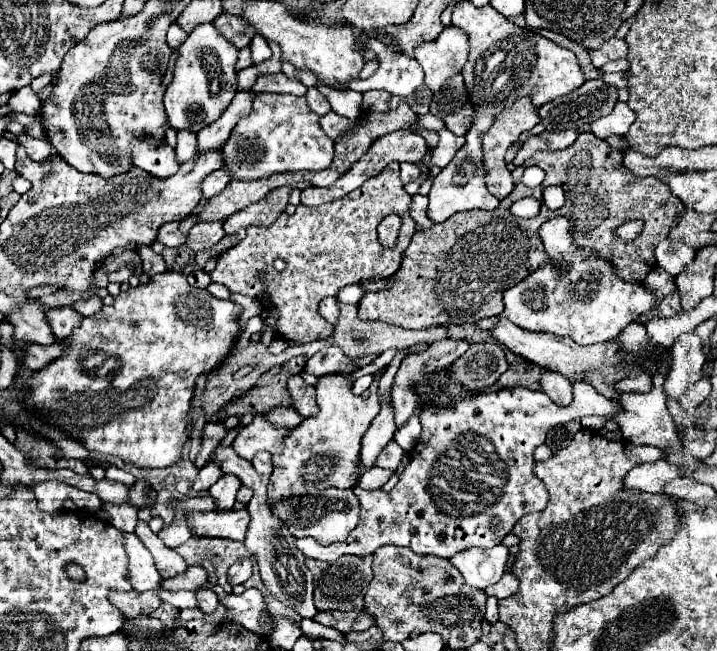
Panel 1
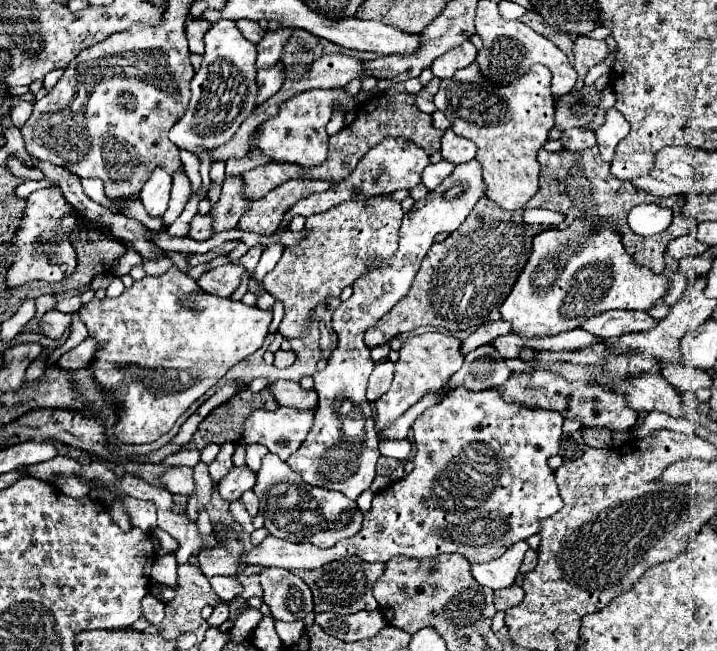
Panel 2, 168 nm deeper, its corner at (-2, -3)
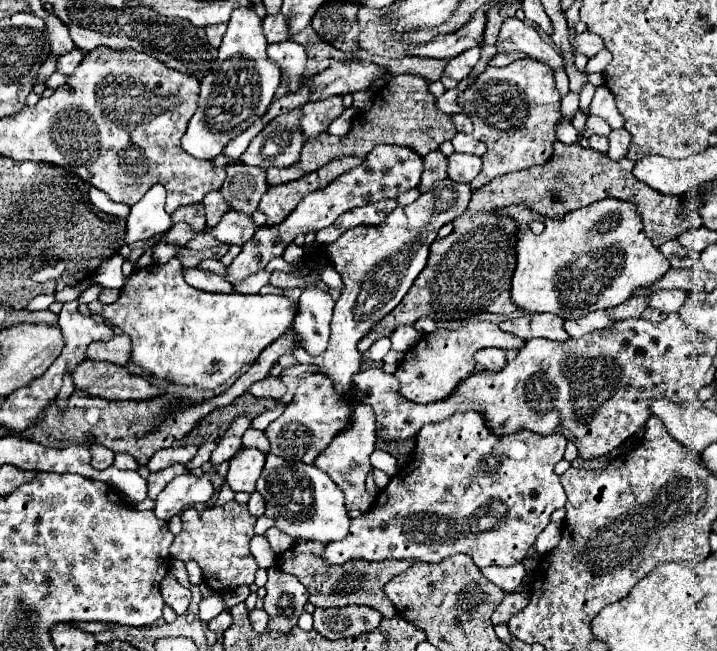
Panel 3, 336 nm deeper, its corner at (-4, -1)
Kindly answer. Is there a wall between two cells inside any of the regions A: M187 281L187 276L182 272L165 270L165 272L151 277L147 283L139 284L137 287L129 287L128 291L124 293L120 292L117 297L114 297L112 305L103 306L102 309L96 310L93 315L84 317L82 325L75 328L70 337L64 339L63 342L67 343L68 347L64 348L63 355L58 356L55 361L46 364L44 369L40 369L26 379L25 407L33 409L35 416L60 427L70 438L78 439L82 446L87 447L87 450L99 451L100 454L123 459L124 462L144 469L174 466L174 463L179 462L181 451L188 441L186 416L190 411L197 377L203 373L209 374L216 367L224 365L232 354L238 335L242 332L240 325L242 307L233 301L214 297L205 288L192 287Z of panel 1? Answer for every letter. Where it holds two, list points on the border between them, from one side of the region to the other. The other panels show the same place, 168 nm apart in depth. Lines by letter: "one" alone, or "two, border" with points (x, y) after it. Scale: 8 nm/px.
A: one

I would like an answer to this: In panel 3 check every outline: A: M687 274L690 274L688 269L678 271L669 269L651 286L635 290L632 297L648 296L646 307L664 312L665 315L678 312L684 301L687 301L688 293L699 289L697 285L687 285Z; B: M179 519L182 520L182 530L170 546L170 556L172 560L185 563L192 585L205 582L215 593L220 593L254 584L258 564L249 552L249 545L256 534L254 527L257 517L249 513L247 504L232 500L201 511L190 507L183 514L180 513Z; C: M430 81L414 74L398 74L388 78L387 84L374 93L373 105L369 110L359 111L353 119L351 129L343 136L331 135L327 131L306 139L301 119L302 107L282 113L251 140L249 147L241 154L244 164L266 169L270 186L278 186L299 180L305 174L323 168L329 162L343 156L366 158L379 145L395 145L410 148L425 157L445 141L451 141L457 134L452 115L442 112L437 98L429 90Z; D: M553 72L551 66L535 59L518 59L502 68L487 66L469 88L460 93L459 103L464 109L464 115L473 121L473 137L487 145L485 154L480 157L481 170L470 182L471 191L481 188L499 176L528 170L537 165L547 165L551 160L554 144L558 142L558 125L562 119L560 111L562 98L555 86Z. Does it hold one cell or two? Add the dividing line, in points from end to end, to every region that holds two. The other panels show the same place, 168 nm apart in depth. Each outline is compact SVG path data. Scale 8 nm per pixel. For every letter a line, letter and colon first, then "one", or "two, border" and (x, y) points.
A: two, border (688, 292), (680, 288), (665, 288), (647, 295)
B: two, border (185, 563), (192, 559), (198, 565), (203, 581)
C: two, border (306, 139), (296, 162), (284, 167), (269, 166), (265, 168)
D: one

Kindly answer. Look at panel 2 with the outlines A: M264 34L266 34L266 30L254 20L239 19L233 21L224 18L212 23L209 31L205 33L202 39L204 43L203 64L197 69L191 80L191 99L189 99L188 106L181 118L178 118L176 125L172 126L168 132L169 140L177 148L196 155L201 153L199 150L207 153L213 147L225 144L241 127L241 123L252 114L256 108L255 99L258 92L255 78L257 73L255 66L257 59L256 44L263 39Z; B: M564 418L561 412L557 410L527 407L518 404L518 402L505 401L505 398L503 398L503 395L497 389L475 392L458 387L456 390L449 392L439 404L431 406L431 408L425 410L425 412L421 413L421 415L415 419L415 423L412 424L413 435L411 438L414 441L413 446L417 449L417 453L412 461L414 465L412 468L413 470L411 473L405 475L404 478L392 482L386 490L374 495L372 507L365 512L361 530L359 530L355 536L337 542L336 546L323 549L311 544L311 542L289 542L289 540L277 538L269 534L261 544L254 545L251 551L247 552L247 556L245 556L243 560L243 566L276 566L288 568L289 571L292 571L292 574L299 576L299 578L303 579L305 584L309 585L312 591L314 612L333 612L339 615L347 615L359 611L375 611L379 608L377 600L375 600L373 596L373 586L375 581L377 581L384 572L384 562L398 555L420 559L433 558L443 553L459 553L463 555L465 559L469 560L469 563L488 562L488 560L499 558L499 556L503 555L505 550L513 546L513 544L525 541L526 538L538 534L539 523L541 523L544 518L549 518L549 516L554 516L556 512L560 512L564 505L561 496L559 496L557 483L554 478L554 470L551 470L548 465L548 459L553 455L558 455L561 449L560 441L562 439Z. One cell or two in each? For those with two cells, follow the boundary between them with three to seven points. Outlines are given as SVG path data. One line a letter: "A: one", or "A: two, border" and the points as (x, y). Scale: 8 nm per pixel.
A: two, border (234, 21), (236, 28), (255, 45)
B: two, border (383, 563), (366, 561), (353, 554), (329, 561), (312, 569), (296, 568), (292, 571)

